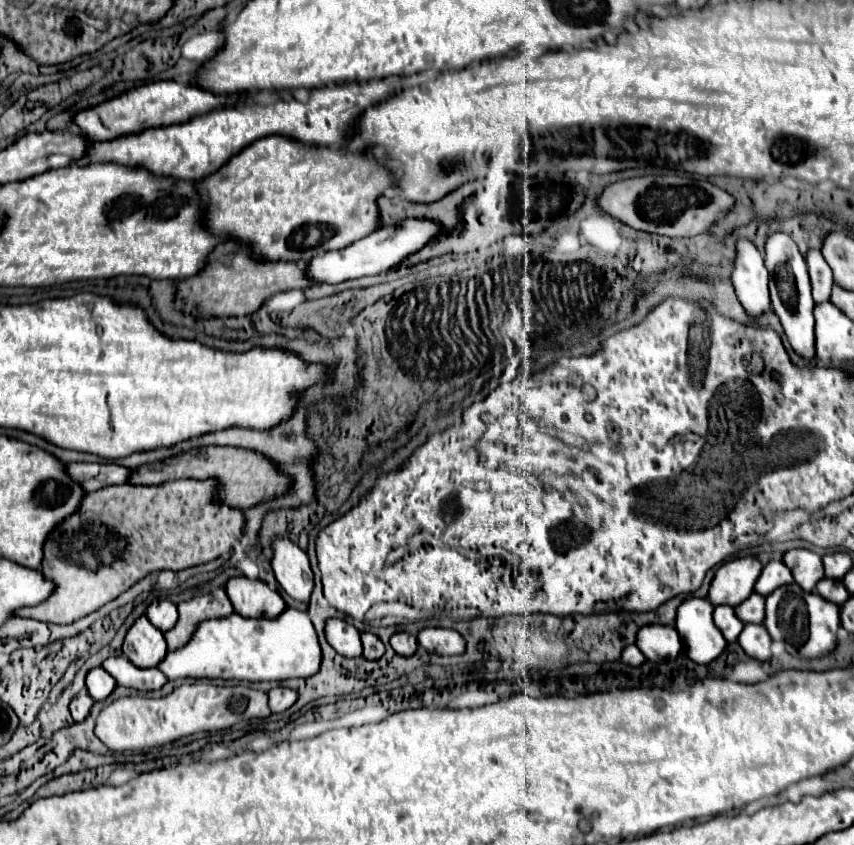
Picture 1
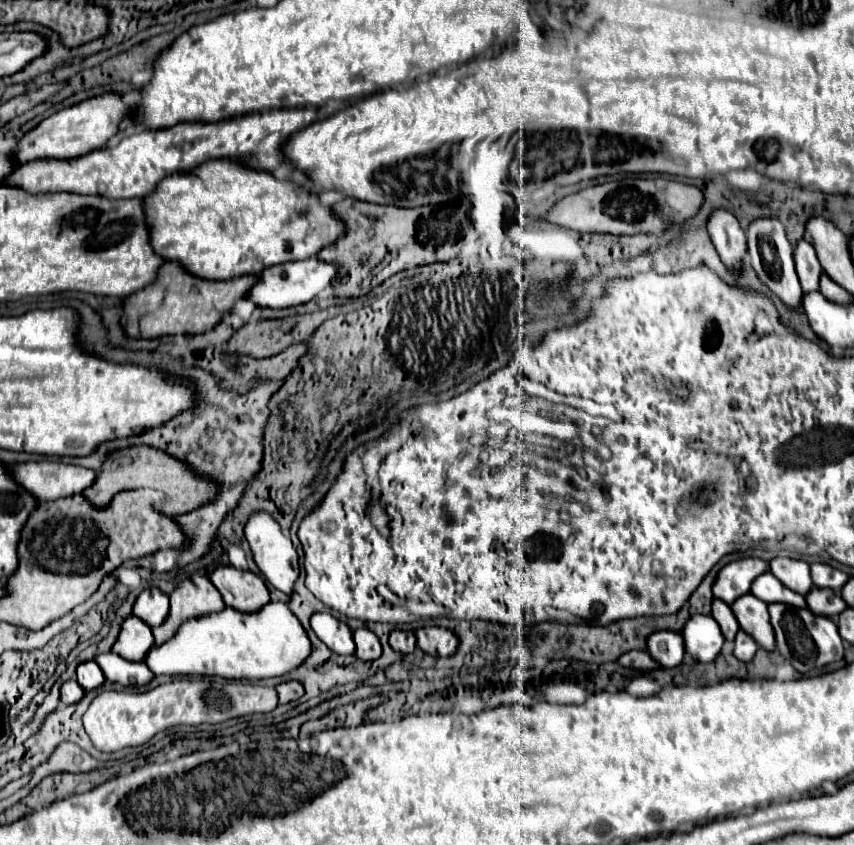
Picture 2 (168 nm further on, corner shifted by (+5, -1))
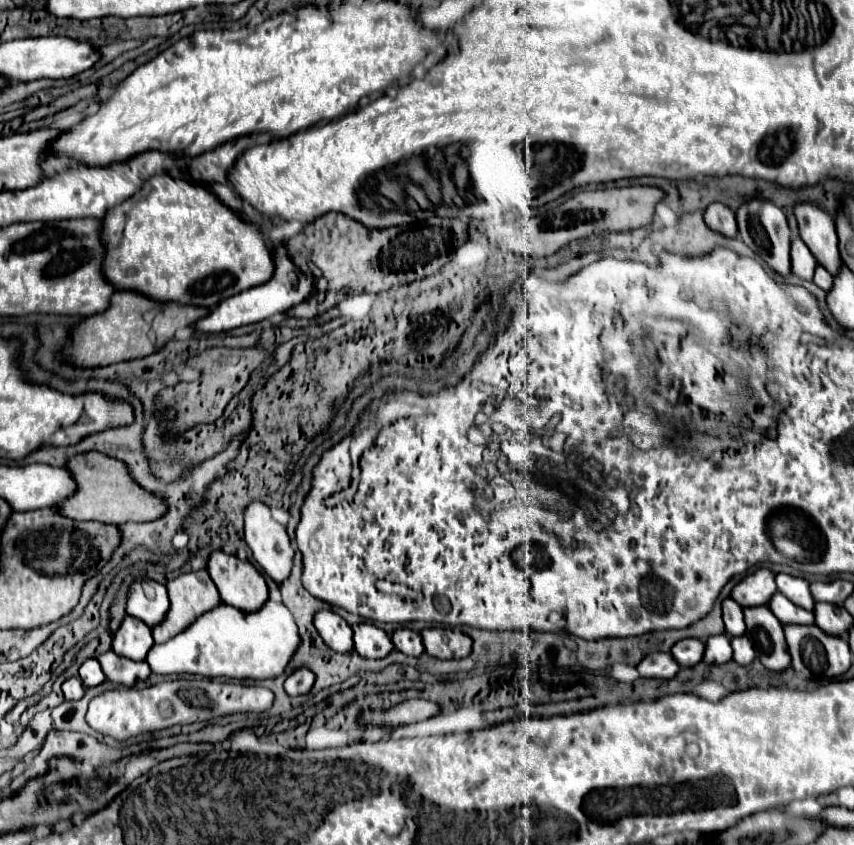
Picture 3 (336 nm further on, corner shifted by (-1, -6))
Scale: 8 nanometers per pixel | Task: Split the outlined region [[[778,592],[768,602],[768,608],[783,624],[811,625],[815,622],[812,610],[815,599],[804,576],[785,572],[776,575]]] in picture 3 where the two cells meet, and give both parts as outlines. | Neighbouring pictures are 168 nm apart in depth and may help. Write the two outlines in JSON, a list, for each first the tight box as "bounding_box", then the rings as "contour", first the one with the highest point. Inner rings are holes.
[{"bounding_box":[776,572,815,611],"contour":[[[785,572],[776,575],[776,586],[778,592],[789,598],[796,606],[812,611],[815,606],[815,599],[810,591],[810,584],[804,576],[791,576]]]},{"bounding_box":[768,592,815,625],"contour":[[[781,592],[773,594],[768,602],[768,608],[783,624],[811,625],[815,622],[814,613],[807,611],[794,602],[789,601]]]}]

